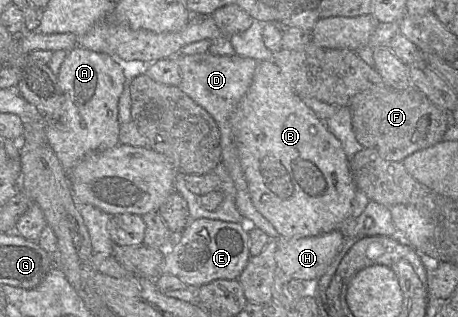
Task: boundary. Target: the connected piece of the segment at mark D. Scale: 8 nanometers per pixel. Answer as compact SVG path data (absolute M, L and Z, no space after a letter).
M209 51L202 54L177 54L176 58L181 71L179 88L196 103L205 108L215 119L221 133L222 163L227 168L236 188L236 207L244 221L250 221L263 230L270 238L279 239L275 227L256 209L249 194L248 184L241 168L235 136L230 119L238 103L249 89L258 61L253 58L213 55Z

